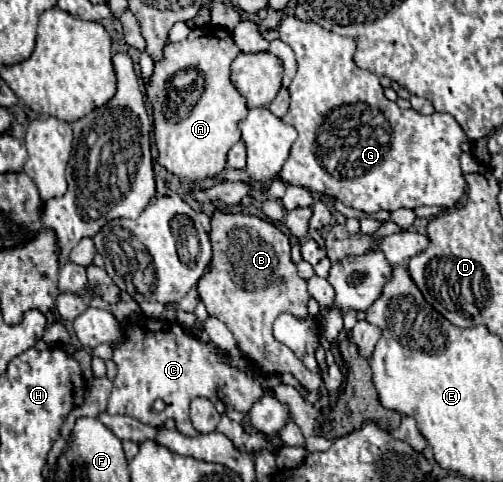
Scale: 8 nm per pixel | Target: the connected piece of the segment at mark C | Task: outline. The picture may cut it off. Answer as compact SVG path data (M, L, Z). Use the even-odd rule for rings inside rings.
M148 318L130 322L126 326L120 348L114 350L112 360L118 366L118 374L112 380L114 386L106 412L112 416L132 416L152 426L162 426L166 418L172 418L176 422L176 430L184 436L198 436L188 418L188 406L192 398L204 396L210 400L218 400L216 390L224 388L226 396L236 406L236 410L246 412L256 400L260 400L266 394L262 384L256 382L252 376L240 372L238 368L232 368L230 364L220 364L212 348L202 344L196 336L188 334L178 322L170 324ZM158 398L164 400L166 408L162 412L152 412L152 404Z

